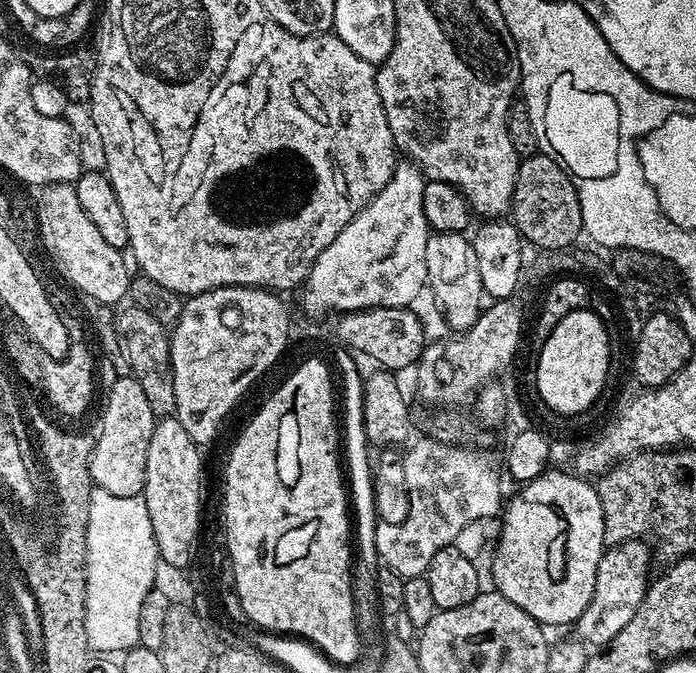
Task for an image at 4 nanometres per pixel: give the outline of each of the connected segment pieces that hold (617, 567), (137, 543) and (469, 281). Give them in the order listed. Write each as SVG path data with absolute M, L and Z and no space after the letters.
M627 540L604 551L598 562L598 578L590 606L586 606L574 625L575 639L600 650L618 638L618 633L630 623L630 618L634 618L638 606L642 606L642 598L650 583L648 563L651 560L654 560L653 553L643 540Z
M101 488L95 489L100 495L100 510L88 511L88 525L84 528L86 552L92 554L112 554L112 566L108 566L106 582L92 582L92 614L90 630L86 630L88 647L96 654L123 653L126 646L137 643L136 613L138 611L138 591L136 592L136 572L132 564L143 560L155 562L160 559L160 551L154 542L154 526L150 526L150 514L146 510L143 495L122 498Z
M460 232L431 233L426 242L426 270L427 285L436 289L434 296L440 304L447 324L456 332L472 326L480 317L484 295L477 259L472 254L469 237Z

